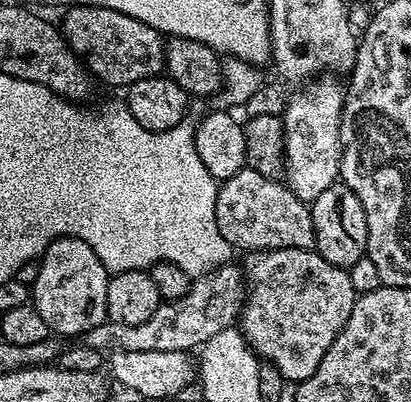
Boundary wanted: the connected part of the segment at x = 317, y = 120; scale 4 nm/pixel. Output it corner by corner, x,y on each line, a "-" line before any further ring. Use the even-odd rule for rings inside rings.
318,77
304,84
297,96
285,105
285,169
284,182
295,197
312,201
341,174
341,114
345,108
345,92
337,77

